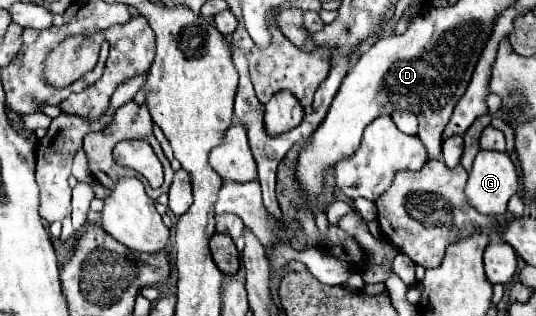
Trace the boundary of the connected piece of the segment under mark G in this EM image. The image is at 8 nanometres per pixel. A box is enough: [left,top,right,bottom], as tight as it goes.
[465,125,519,215]

